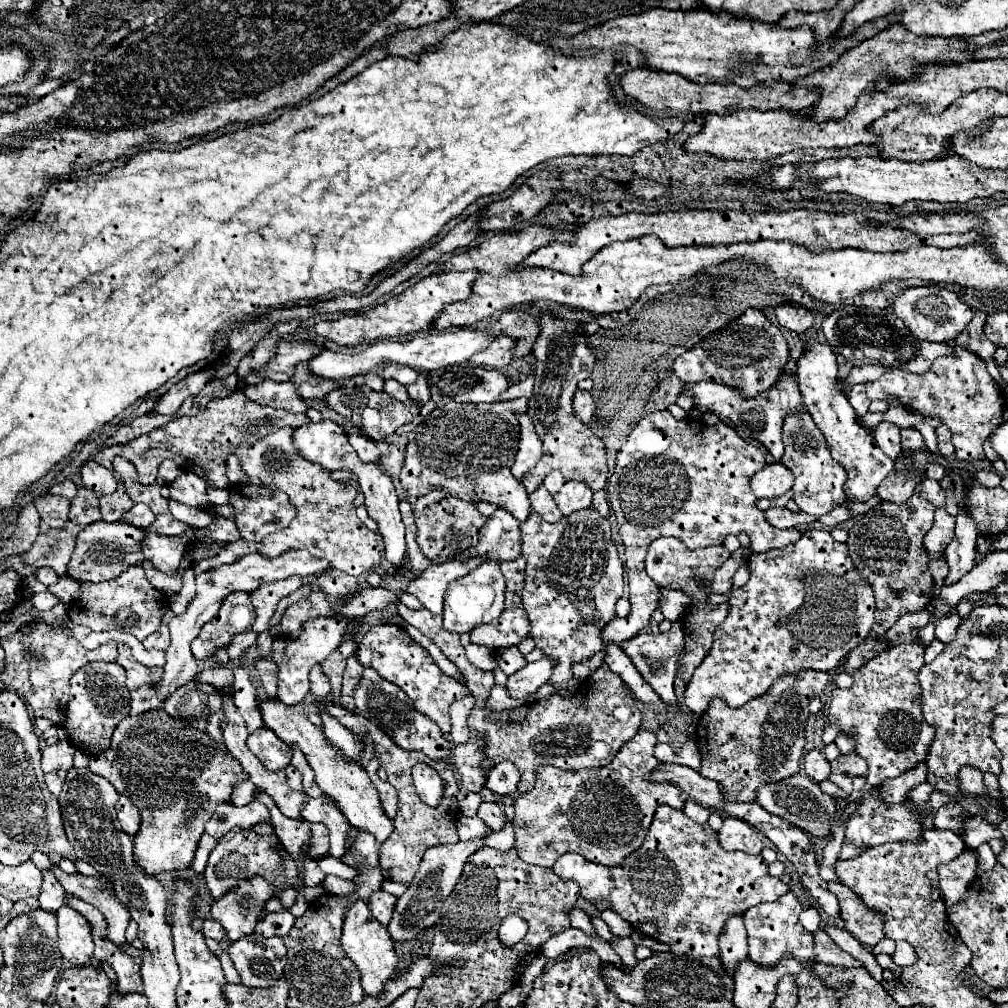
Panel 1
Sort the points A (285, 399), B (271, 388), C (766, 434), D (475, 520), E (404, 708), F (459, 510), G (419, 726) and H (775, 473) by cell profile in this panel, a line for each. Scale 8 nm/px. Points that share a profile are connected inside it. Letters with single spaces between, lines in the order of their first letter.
A B
C
D F
E G
H

